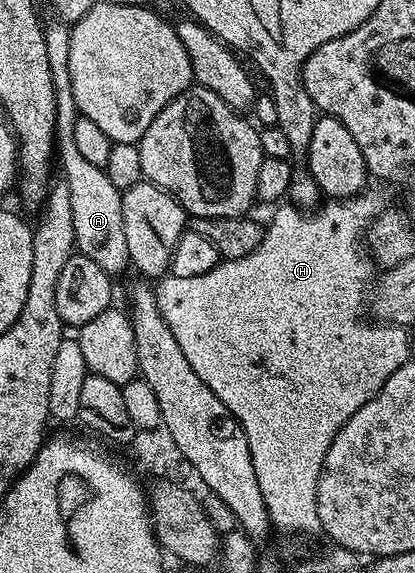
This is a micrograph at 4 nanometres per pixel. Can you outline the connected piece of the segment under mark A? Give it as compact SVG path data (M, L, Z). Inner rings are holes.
M52 20L44 26L44 41L47 46L47 61L51 66L52 85L55 89L56 133L54 148L59 152L59 169L65 173L63 181L71 201L71 217L75 220L75 247L86 255L103 273L118 277L131 264L127 253L127 233L123 233L123 192L111 185L105 168L91 165L79 154L75 140L75 121L79 117L70 79L70 28L60 20Z

